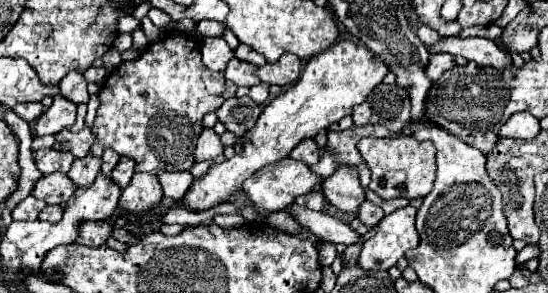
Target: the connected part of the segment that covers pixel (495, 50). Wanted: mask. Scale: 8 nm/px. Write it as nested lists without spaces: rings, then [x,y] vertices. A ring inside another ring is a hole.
[[[470,37],[470,39],[440,39],[432,49],[432,53],[444,51],[452,55],[462,55],[468,61],[478,63],[480,67],[496,67],[496,69],[506,69],[512,65],[510,53],[506,53],[496,41],[484,39],[484,37]]]

